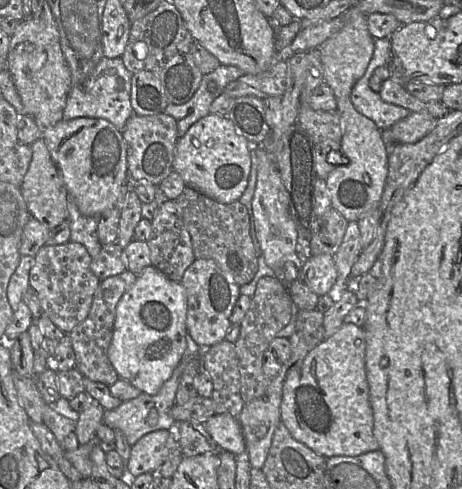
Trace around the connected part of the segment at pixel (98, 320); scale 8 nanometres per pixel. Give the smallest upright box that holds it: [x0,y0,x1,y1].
[69,270,137,386]

